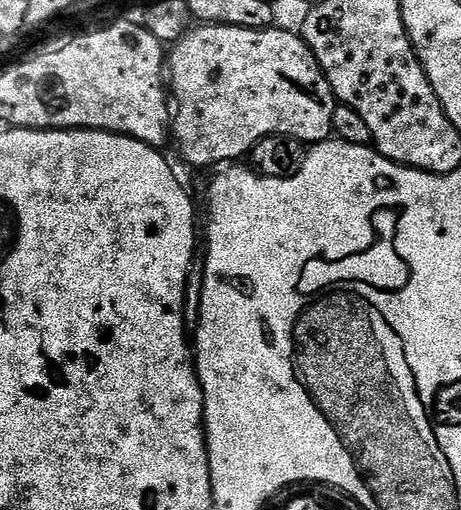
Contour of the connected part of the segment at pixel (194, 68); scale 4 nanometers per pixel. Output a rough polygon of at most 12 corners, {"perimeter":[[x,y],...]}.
{"perimeter":[[201,24],[171,46],[190,164],[319,143],[338,102],[299,32]]}

